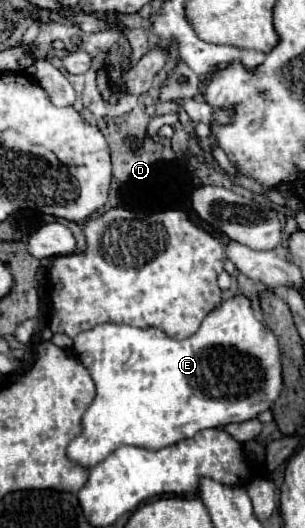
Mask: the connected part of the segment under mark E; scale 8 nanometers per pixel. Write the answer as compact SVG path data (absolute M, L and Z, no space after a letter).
M235 296L219 304L207 314L201 328L185 340L173 340L159 328L143 330L127 324L99 324L75 336L73 354L89 370L97 386L97 396L83 418L83 430L67 446L67 458L85 470L97 466L119 446L159 450L193 438L205 428L257 418L275 404L283 388L277 338L253 316L251 302L245 296Z

